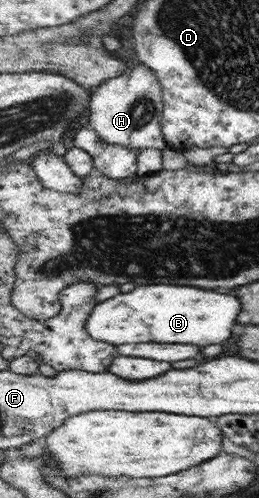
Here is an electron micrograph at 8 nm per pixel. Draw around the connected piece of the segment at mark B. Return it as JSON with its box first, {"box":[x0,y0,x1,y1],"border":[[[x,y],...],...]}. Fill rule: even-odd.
{"box":[87,286,240,346],"border":[[[140,286],[130,294],[120,294],[99,303],[88,319],[87,329],[95,339],[114,346],[140,342],[198,346],[224,344],[230,338],[232,326],[236,324],[236,318],[240,314],[240,302],[232,294],[222,294],[216,290],[204,290],[194,286]]]}

